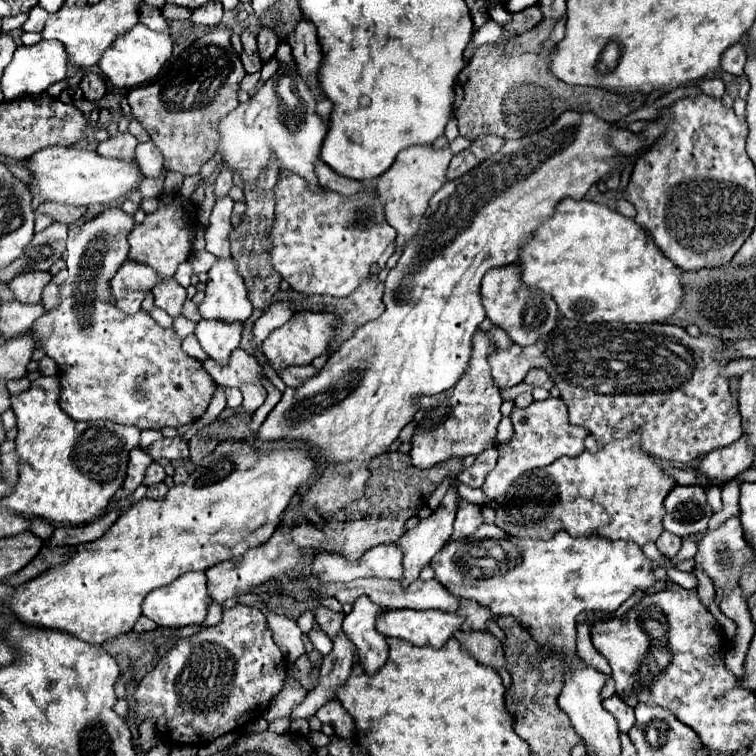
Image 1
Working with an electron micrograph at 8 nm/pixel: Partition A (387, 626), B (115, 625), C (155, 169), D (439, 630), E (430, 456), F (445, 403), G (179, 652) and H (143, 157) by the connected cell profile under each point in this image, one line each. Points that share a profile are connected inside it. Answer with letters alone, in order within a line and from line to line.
A D
B
C H
E F
G

